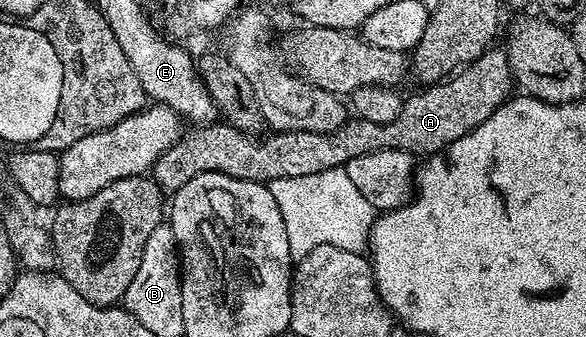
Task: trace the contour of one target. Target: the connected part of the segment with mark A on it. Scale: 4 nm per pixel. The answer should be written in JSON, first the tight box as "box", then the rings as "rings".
{"box":[151,48,515,192],"rings":[[[489,48],[474,62],[462,66],[444,81],[426,85],[417,90],[418,94],[413,94],[410,98],[406,97],[401,103],[399,116],[395,116],[395,120],[391,120],[387,124],[374,124],[372,120],[363,120],[353,116],[341,127],[335,128],[334,131],[279,131],[277,133],[265,132],[260,136],[245,134],[228,124],[201,124],[190,129],[193,130],[190,134],[189,131],[182,133],[177,143],[171,148],[167,148],[167,152],[163,152],[163,156],[159,156],[157,162],[153,163],[151,167],[151,177],[165,192],[183,188],[183,184],[187,184],[187,180],[191,180],[203,172],[219,172],[248,182],[274,184],[273,182],[281,182],[284,178],[300,180],[303,176],[311,176],[314,172],[344,168],[351,160],[355,160],[355,156],[367,156],[371,152],[379,152],[380,150],[402,150],[414,156],[440,154],[442,150],[455,144],[455,140],[459,140],[459,136],[467,136],[467,132],[479,128],[479,124],[483,124],[483,120],[490,118],[502,104],[509,101],[511,97],[509,89],[514,89],[515,86],[513,73],[509,67],[509,55],[504,49],[495,49]]]}

